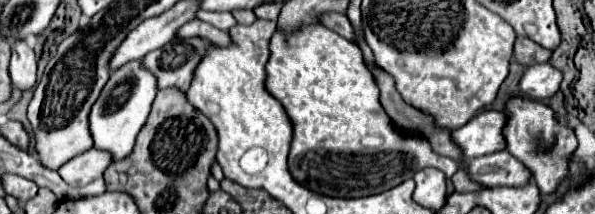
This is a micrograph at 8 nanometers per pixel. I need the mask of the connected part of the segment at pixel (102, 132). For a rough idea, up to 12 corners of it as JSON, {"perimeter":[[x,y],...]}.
{"perimeter":[[128,63],[88,115],[94,149],[128,157],[156,97],[154,75]]}

